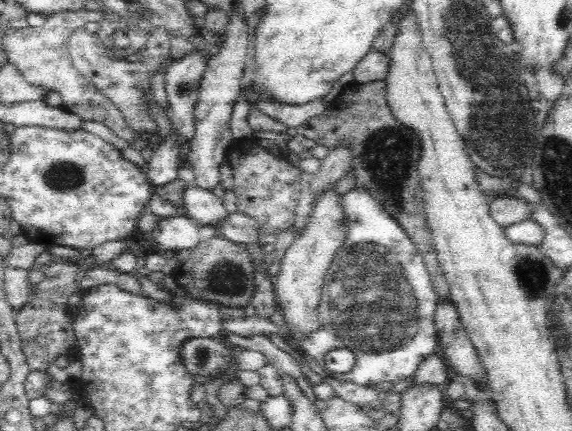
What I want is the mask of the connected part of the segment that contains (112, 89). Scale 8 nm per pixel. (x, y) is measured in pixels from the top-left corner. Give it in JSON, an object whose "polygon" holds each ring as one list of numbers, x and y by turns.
{"polygon":[[153,26,148,34,147,45,141,50,141,56,136,62,127,62,122,58,113,59,109,51,103,47,101,40,84,28,73,32,68,41,68,55,75,69,113,101,121,113,124,113,126,123,137,135,156,129,155,122,149,118,145,110,147,106,143,103,143,93,150,87,149,76,159,71,161,61,170,58,167,30,161,26]]}

